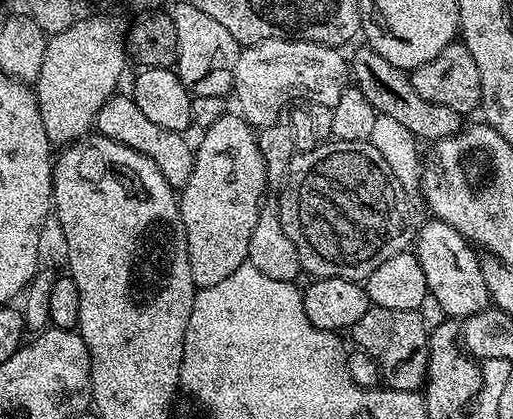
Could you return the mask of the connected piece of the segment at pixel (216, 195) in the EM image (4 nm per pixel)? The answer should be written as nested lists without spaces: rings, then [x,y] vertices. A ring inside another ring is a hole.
[[[229,111],[224,117],[215,119],[215,123],[211,123],[211,127],[200,136],[201,142],[196,142],[195,145],[191,179],[187,179],[180,190],[179,204],[187,235],[187,255],[191,259],[191,279],[197,289],[206,289],[215,287],[215,283],[227,279],[231,271],[246,264],[251,231],[255,231],[255,223],[259,223],[259,215],[263,212],[261,200],[265,197],[265,184],[270,178],[265,170],[263,155],[259,151],[254,127],[236,112]]]

